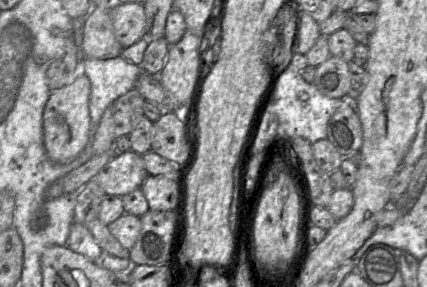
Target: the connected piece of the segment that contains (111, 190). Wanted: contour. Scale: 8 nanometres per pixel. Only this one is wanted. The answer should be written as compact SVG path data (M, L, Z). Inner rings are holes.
M129 150L116 155L91 180L96 180L105 194L122 197L141 189L147 177L142 155Z

